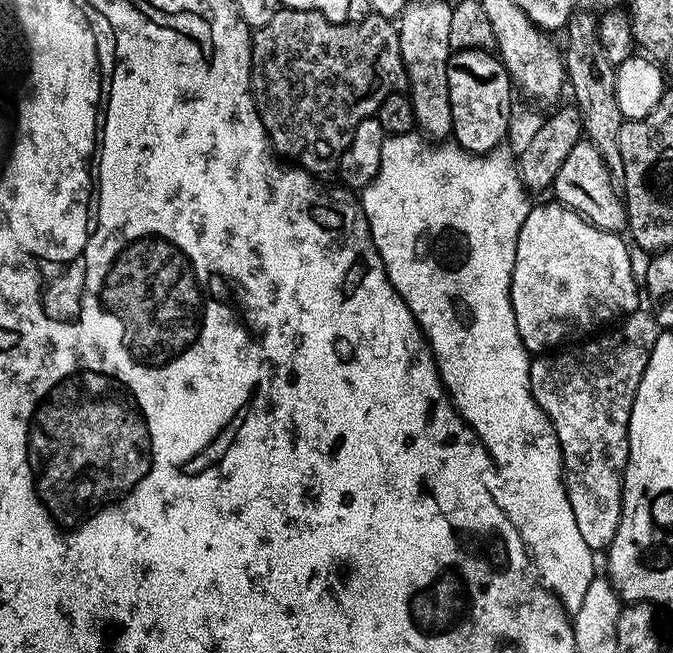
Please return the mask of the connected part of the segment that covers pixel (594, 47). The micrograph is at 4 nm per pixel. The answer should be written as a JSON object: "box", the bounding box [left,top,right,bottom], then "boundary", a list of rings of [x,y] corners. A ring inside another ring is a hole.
{"box":[562,10,624,177],"boundary":[[[577,10],[569,18],[566,25],[568,32],[568,49],[564,48],[562,55],[566,84],[572,87],[574,107],[580,112],[580,120],[584,124],[583,135],[602,154],[608,163],[613,177],[623,177],[624,167],[618,150],[618,130],[624,124],[624,116],[618,110],[616,101],[616,74],[617,69],[608,60],[604,53],[602,42],[599,40],[599,23],[597,17],[591,16],[585,10]]]}

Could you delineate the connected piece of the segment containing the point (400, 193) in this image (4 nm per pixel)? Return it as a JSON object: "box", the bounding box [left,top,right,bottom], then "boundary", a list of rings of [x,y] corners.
{"box":[358,134,597,614],"boundary":[[[420,134],[388,136],[382,146],[381,165],[378,166],[378,172],[359,193],[358,199],[360,209],[364,211],[368,229],[372,234],[372,241],[384,263],[388,281],[394,286],[396,293],[404,299],[406,306],[414,314],[416,323],[420,325],[420,330],[432,350],[432,357],[436,360],[436,369],[440,372],[440,380],[444,383],[448,399],[460,413],[460,417],[478,434],[478,438],[484,443],[484,449],[488,451],[489,461],[494,465],[494,472],[500,475],[500,489],[497,487],[494,492],[496,501],[500,504],[500,508],[506,514],[509,522],[518,530],[539,583],[563,604],[565,612],[575,614],[582,606],[582,598],[586,598],[586,590],[590,590],[590,582],[597,575],[596,560],[592,557],[595,556],[594,549],[586,546],[582,533],[578,531],[578,522],[574,522],[574,510],[570,510],[568,491],[564,489],[564,459],[560,453],[560,443],[550,418],[538,406],[538,402],[530,390],[530,366],[533,357],[518,334],[518,322],[514,322],[514,306],[510,298],[510,290],[514,274],[514,258],[518,254],[518,236],[522,230],[522,224],[528,217],[530,192],[522,179],[517,157],[506,147],[499,146],[484,155],[476,155],[455,142],[429,142]]]}

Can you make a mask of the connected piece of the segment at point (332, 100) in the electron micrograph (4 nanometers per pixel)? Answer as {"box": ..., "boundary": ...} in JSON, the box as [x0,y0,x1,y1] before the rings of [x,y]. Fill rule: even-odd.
{"box":[252,7,408,178],"boundary":[[[281,7],[274,14],[274,18],[270,18],[270,22],[266,22],[266,26],[252,32],[252,97],[256,100],[256,109],[262,118],[262,126],[266,130],[268,139],[272,142],[273,149],[281,157],[295,162],[305,172],[310,172],[317,178],[327,177],[327,172],[335,173],[339,169],[344,149],[350,146],[352,132],[359,126],[359,123],[368,117],[375,117],[380,103],[391,92],[399,92],[408,87],[407,71],[404,68],[402,50],[399,49],[397,25],[384,16],[372,14],[364,22],[357,24],[331,24],[325,16],[317,12]]]}

